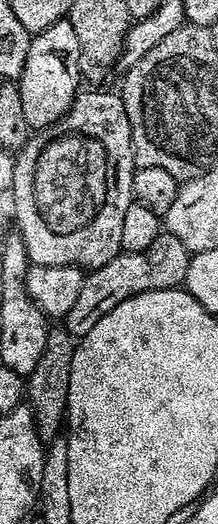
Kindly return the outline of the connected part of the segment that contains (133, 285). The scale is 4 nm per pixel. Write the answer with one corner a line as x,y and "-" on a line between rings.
167,233
159,234
144,252
121,250
120,254
114,257
114,261
89,270
85,274
82,293
78,293
70,313
64,316
63,326
72,336
83,337
86,333
90,333
90,329
94,329
94,325
98,325
98,321
102,321
102,317
106,317
106,313
110,313
110,309
122,305
122,301
138,293
150,293
171,287
179,288
186,277
189,258
190,254
185,245

